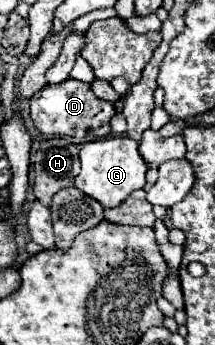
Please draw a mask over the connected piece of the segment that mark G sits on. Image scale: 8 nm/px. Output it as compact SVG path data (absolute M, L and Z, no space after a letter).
M112 135L112 137L102 137L96 141L84 143L80 151L80 163L82 163L82 169L76 175L74 185L82 193L98 199L102 207L120 205L132 191L142 189L146 183L148 165L138 153L138 143L134 139L128 139L126 135Z

